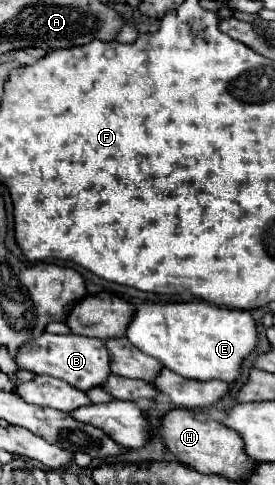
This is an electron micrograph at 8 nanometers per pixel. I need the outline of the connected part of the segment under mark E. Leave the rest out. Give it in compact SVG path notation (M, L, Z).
M207 302L141 304L127 328L127 338L141 352L161 360L169 370L193 380L223 380L235 384L245 358L255 352L259 338L255 320L245 310L231 310Z

